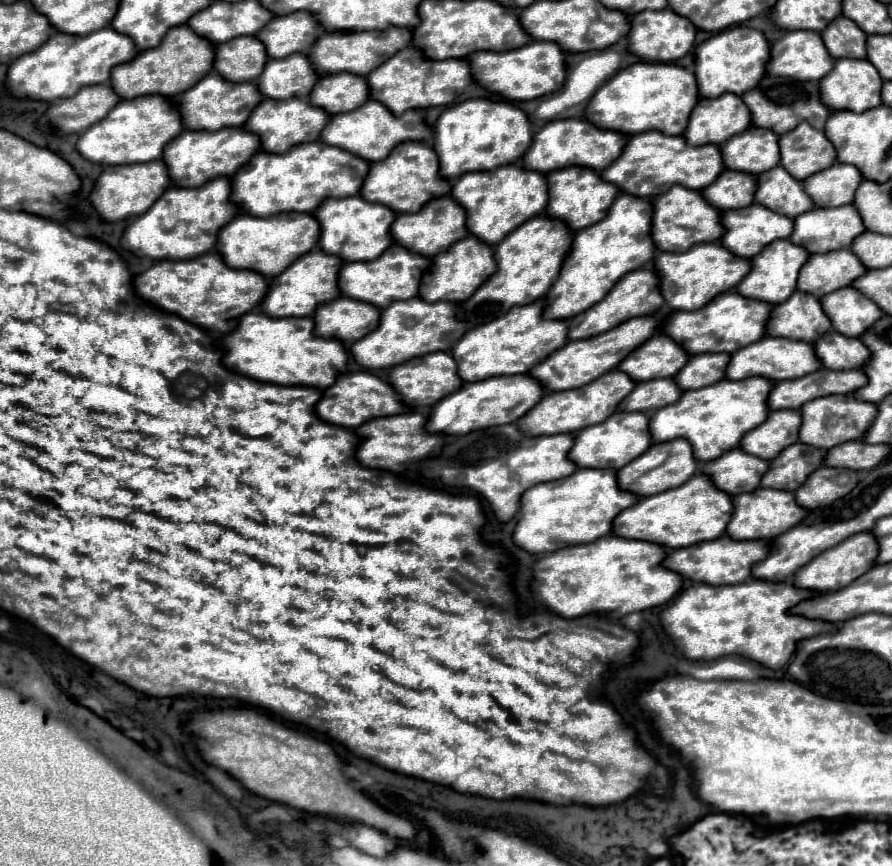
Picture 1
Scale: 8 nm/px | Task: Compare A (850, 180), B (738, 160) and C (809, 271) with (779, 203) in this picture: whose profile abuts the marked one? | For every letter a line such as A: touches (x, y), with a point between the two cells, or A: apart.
A: touches (807, 193)
B: touches (768, 169)
C: apart

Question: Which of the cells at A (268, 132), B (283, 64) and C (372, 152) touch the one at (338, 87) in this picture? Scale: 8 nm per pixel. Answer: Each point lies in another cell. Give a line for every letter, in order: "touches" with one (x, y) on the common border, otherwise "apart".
A: touches (319, 107)
B: touches (313, 86)
C: touches (350, 110)

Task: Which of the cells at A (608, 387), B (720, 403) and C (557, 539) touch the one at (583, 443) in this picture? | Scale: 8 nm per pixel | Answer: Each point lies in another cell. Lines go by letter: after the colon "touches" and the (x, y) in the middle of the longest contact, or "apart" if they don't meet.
A: touches (595, 424)
B: touches (648, 428)
C: touches (598, 468)

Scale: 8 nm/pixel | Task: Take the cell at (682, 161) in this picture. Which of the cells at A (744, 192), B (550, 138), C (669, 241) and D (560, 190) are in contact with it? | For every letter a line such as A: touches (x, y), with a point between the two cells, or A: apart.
A: touches (714, 181)
B: touches (617, 158)
C: touches (679, 185)
D: touches (609, 181)

